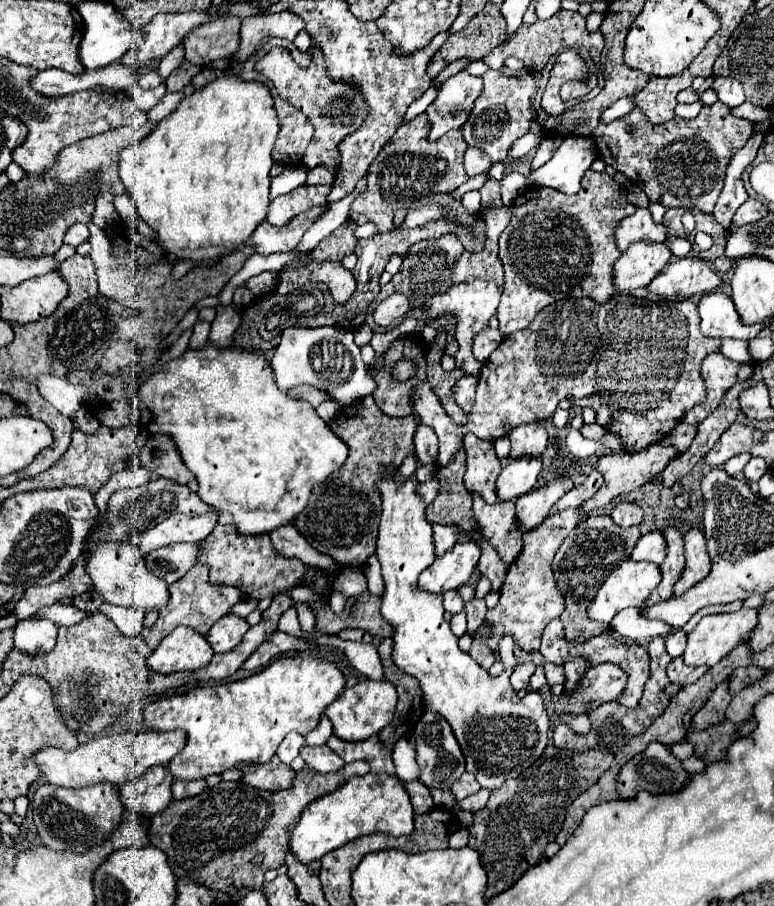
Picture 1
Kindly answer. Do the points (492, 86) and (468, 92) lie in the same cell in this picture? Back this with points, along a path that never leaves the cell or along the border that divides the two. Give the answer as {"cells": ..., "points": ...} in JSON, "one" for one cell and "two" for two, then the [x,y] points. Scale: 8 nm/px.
{"cells":"two","points":[[459,130],[467,122],[475,101],[479,98],[479,95],[482,95],[483,80],[480,77]]}

